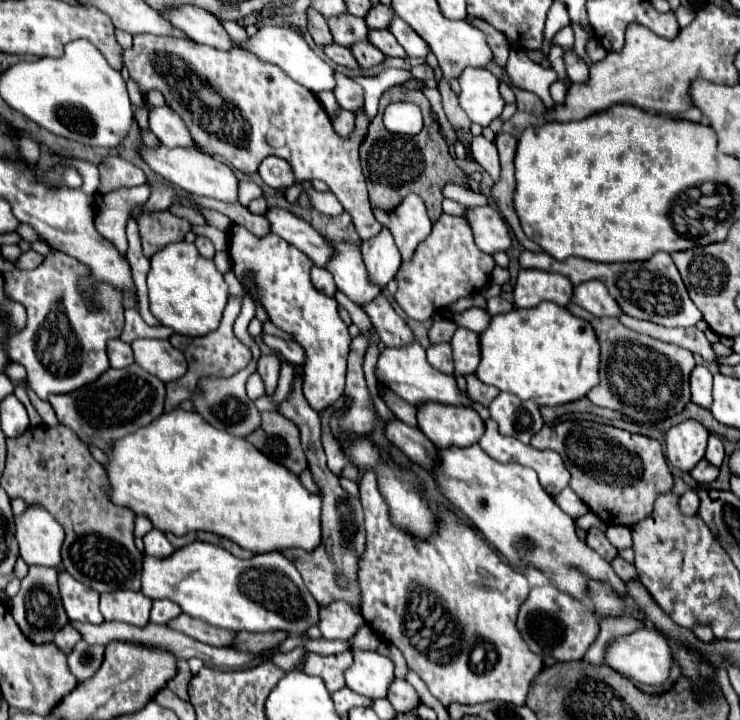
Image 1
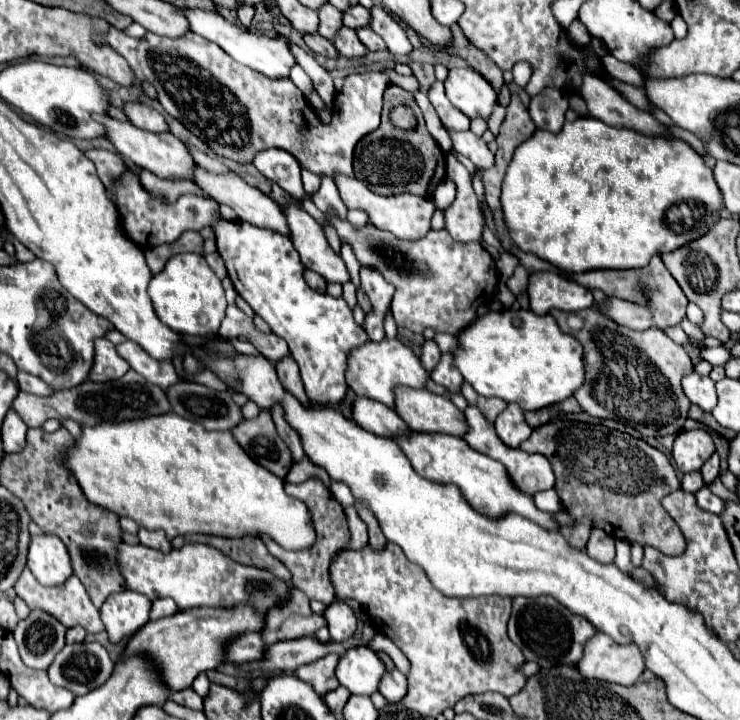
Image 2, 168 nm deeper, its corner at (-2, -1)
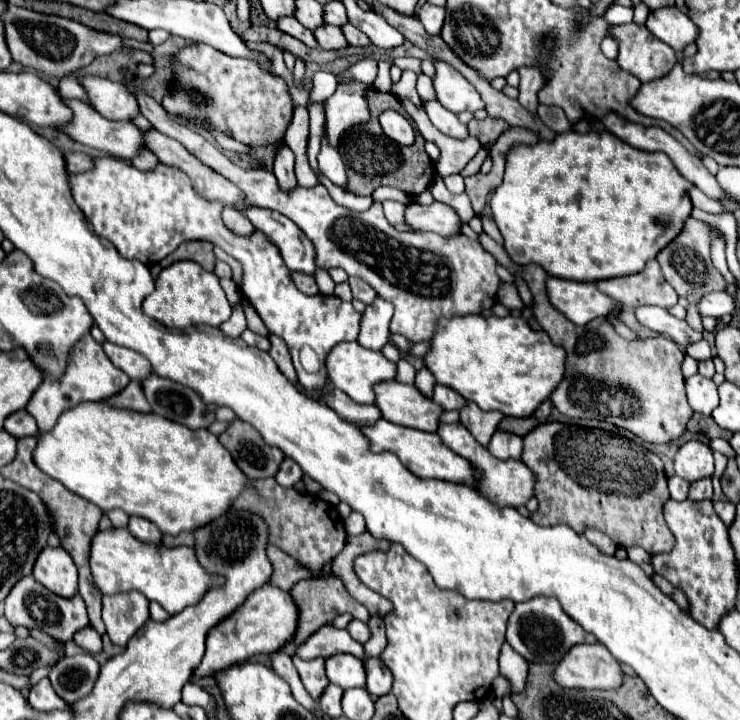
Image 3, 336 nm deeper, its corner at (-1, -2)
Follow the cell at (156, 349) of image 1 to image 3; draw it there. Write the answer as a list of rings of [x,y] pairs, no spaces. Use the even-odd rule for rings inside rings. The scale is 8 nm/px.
[[[105,341],[103,349],[105,349],[107,357],[113,361],[113,365],[123,369],[131,379],[141,381],[141,379],[147,379],[153,373],[151,363],[143,355],[139,355],[139,353],[127,349],[127,347],[119,347],[115,343]]]

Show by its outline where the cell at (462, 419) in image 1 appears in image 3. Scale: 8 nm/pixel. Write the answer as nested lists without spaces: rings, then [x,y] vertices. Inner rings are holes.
[[[399,381],[377,383],[377,407],[383,413],[383,419],[419,429],[419,431],[437,431],[439,417],[445,411],[439,403],[425,397],[415,385],[405,385]]]

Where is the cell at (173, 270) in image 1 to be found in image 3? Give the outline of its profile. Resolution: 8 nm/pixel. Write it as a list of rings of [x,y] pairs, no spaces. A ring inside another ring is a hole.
[[[177,261],[165,267],[155,281],[155,291],[143,301],[143,311],[169,329],[185,329],[201,323],[219,327],[231,317],[231,305],[219,285],[219,277],[193,261]]]

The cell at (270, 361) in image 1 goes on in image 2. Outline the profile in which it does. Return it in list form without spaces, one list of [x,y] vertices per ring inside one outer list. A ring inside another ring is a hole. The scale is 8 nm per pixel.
[[[276,406],[276,408],[272,410],[272,418],[274,418],[274,424],[276,424],[278,436],[282,436],[282,440],[284,440],[286,446],[290,448],[290,452],[292,452],[292,462],[298,462],[298,460],[304,458],[304,450],[302,450],[300,438],[298,438],[298,434],[296,434],[290,426],[286,426],[286,420],[284,420],[284,416],[282,416],[280,410],[282,410],[280,406]]]

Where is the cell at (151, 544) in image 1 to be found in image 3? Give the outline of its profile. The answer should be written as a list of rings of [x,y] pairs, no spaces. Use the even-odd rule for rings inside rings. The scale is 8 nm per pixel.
[[[141,517],[129,519],[129,533],[143,543],[153,543],[153,545],[161,543],[161,531],[157,531],[157,527],[153,527],[153,523],[149,523],[147,519],[141,519]]]

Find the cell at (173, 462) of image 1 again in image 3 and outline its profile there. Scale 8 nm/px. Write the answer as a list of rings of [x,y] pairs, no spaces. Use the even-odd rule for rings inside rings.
[[[79,403],[65,411],[53,431],[39,435],[33,459],[43,473],[61,481],[69,491],[101,507],[105,513],[117,507],[127,515],[145,517],[165,535],[197,531],[227,515],[233,501],[251,485],[249,477],[237,467],[231,453],[211,431],[193,431],[161,415],[115,409],[103,403]]]

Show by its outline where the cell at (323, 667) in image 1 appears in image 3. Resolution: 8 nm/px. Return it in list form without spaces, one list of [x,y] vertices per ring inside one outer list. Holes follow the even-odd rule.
[[[293,657],[293,665],[299,671],[299,677],[301,677],[305,689],[309,691],[309,695],[315,701],[319,701],[321,693],[329,685],[329,679],[325,675],[325,659],[317,657],[317,659],[311,659],[311,661],[301,661],[299,657]]]

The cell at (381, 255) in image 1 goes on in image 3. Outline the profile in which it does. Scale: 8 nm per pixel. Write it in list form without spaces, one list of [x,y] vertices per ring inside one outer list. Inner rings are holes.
[[[375,297],[371,305],[363,311],[361,331],[357,341],[373,351],[381,351],[381,347],[389,341],[389,321],[393,317],[393,305],[381,297]]]

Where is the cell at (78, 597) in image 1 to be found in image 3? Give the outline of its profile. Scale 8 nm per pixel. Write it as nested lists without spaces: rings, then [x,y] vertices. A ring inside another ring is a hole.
[[[31,575],[19,579],[17,585],[11,589],[9,597],[5,599],[5,617],[11,625],[23,625],[23,627],[31,625],[61,641],[69,641],[75,631],[89,627],[85,603],[79,593],[75,593],[71,599],[59,597],[59,595],[51,593],[49,589],[45,589],[41,583],[37,583]]]

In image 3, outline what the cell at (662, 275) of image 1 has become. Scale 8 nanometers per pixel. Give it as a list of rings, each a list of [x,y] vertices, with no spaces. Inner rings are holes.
[[[651,259],[647,267],[635,275],[601,279],[601,281],[595,281],[595,285],[599,291],[617,299],[625,307],[659,305],[667,309],[677,303],[677,293],[665,281],[661,267],[655,259]]]

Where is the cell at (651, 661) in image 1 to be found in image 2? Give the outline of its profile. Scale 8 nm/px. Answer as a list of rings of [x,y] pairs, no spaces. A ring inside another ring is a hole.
[[[598,632],[584,646],[576,668],[582,678],[632,686],[644,672],[644,658],[636,646],[616,644],[610,636]]]

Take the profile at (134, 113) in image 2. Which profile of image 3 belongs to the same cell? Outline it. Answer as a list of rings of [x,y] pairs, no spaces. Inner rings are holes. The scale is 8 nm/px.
[[[81,77],[85,91],[89,93],[93,109],[103,117],[115,121],[131,121],[141,113],[137,99],[123,83],[113,83],[99,77]]]

